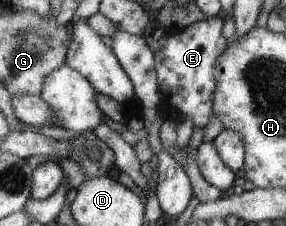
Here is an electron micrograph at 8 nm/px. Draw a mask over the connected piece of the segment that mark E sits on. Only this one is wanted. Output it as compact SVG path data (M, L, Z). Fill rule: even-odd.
M207 16L207 19L192 23L182 29L168 29L167 41L161 51L154 53L155 71L157 71L159 108L163 109L165 120L175 117L187 117L199 129L213 117L213 95L218 84L216 64L226 51L227 39L223 37L224 21L219 16Z

